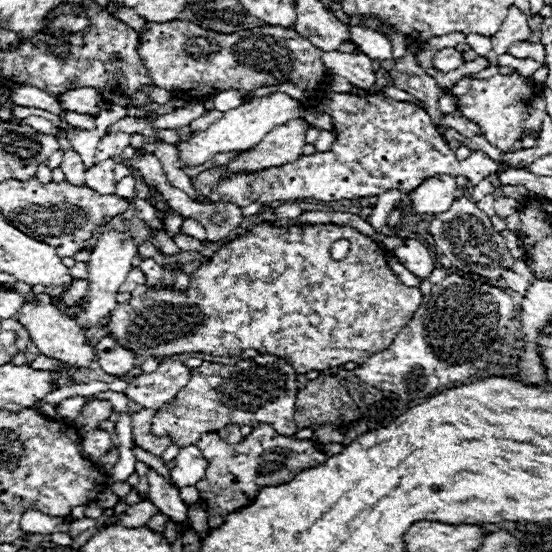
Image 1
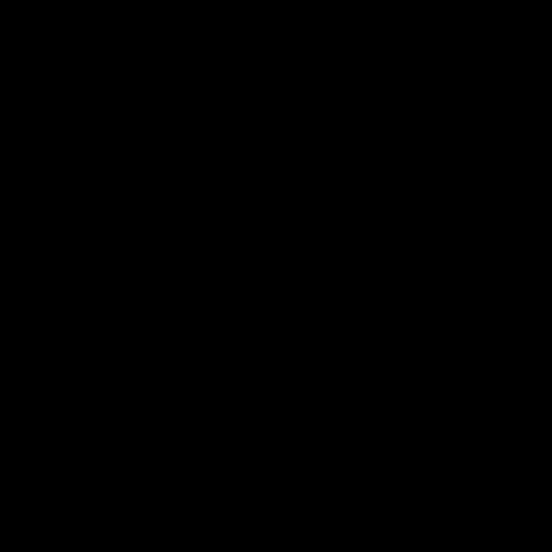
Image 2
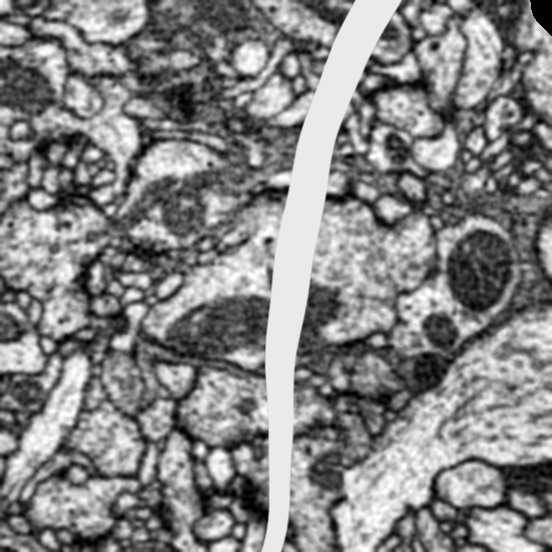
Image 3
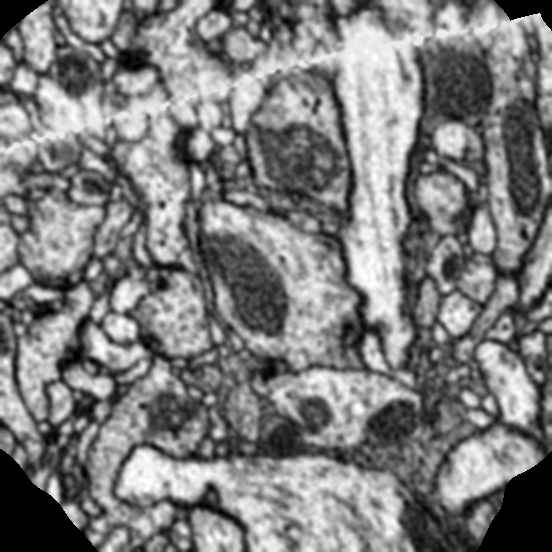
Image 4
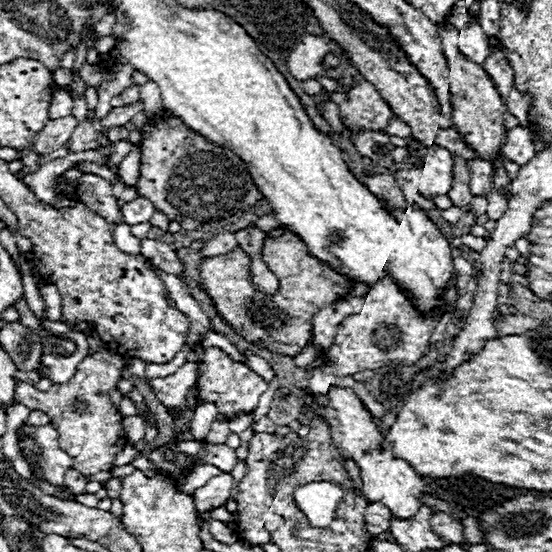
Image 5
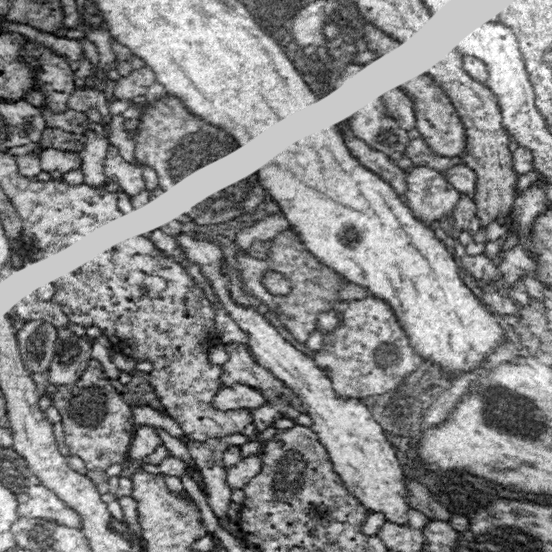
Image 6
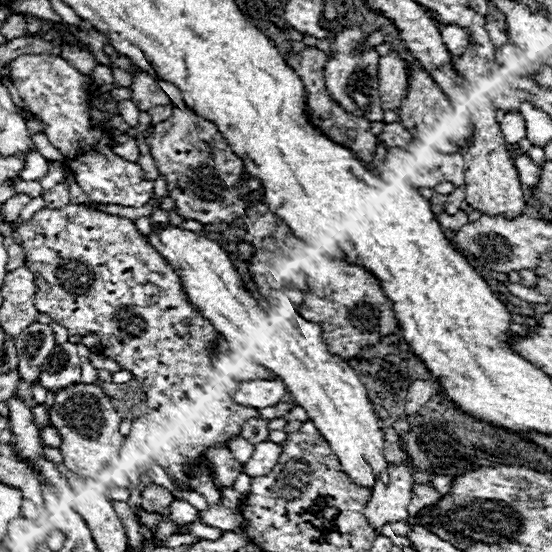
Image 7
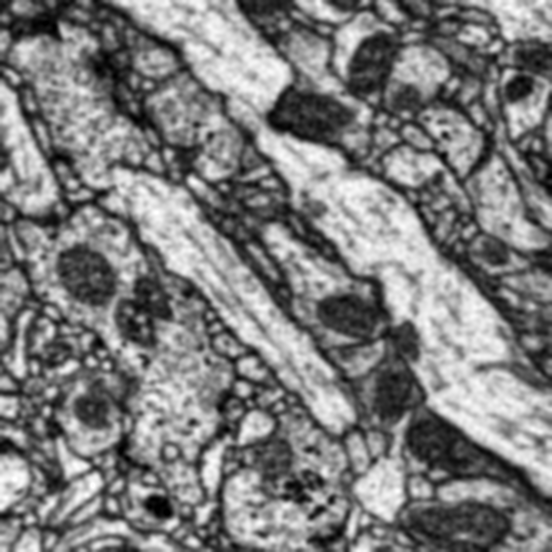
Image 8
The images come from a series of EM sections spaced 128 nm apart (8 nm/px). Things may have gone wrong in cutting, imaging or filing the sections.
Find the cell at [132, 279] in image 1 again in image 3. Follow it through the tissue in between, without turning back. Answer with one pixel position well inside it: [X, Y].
[169, 286]

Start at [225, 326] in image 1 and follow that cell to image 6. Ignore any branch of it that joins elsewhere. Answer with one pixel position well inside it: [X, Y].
[316, 287]

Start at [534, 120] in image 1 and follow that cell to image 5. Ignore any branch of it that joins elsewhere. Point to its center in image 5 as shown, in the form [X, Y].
[497, 67]

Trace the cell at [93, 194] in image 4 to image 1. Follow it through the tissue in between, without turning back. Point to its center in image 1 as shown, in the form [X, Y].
[113, 359]

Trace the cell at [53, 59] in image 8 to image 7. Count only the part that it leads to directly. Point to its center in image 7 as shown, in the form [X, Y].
[51, 88]

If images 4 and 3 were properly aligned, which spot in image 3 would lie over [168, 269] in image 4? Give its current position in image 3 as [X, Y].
[197, 377]

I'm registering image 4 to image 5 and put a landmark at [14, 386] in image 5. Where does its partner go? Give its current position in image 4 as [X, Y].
[25, 170]

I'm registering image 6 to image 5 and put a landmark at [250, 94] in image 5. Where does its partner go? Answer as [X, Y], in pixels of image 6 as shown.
[250, 78]

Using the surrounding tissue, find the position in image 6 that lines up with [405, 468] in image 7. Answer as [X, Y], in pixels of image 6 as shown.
[412, 493]

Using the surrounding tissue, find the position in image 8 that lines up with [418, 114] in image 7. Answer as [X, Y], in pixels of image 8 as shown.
[426, 113]

